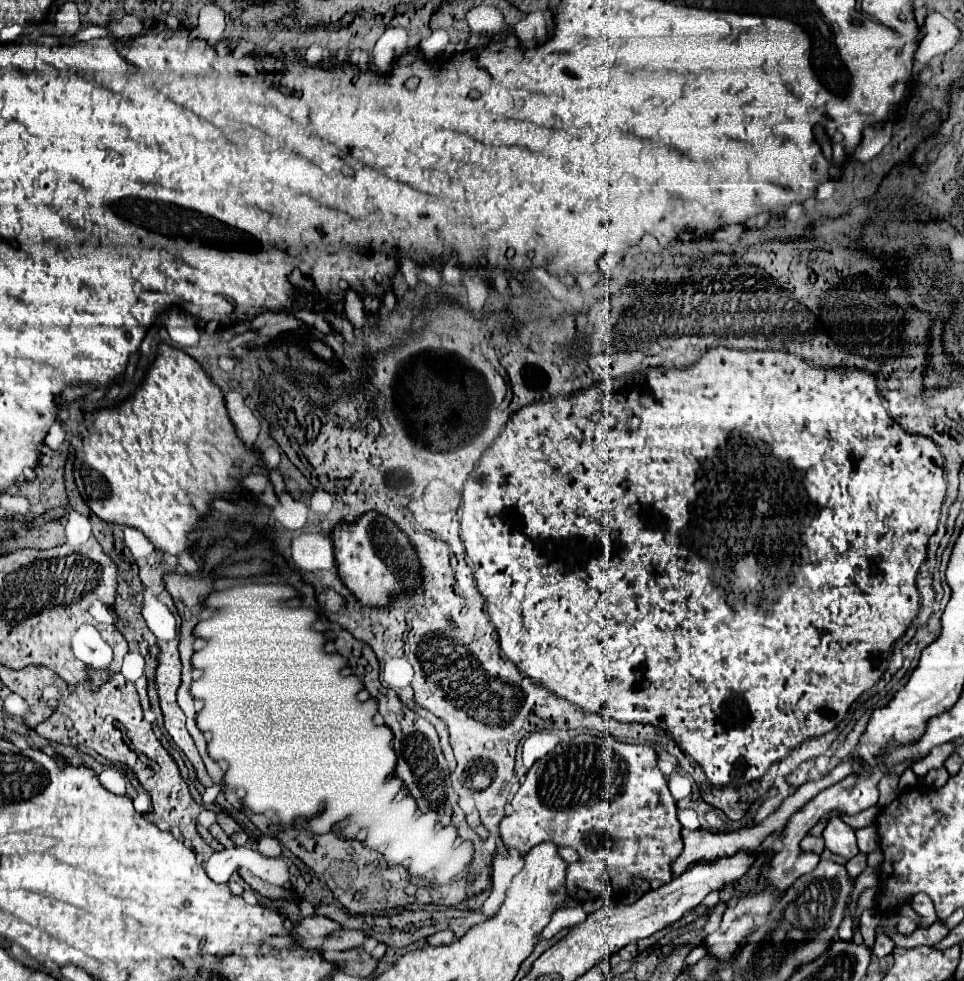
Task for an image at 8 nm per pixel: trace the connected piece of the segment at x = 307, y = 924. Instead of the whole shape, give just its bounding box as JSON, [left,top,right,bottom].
[292,915,340,937]

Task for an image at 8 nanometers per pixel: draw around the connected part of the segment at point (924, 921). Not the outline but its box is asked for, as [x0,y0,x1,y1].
[910,893,936,929]

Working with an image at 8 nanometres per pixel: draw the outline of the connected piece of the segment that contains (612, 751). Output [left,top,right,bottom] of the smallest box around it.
[500,735,682,901]

